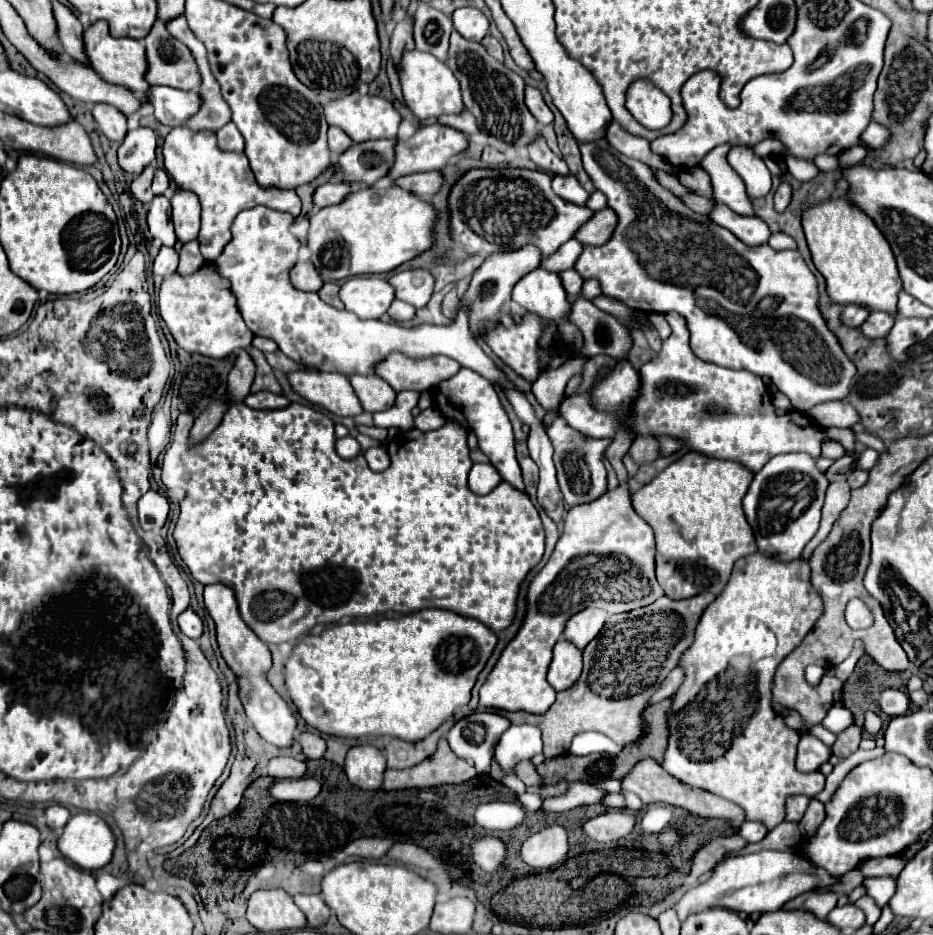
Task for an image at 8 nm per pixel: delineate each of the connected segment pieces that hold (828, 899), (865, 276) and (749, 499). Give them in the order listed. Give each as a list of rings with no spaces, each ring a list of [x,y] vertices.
[[[806,891],[796,899],[790,899],[784,909],[806,909],[812,911],[816,917],[826,919],[830,909],[836,905],[838,897],[834,893],[820,893],[820,891]]]
[[[838,197],[804,211],[802,227],[812,253],[812,261],[824,275],[826,293],[834,303],[854,303],[866,307],[868,311],[886,311],[890,315],[896,313],[902,279],[898,275],[890,245],[868,215],[854,209],[846,197]]]
[[[788,453],[772,457],[762,471],[754,475],[744,497],[744,513],[754,529],[758,551],[766,557],[778,557],[782,563],[800,559],[806,543],[818,533],[826,489],[828,479],[816,469],[810,455]]]

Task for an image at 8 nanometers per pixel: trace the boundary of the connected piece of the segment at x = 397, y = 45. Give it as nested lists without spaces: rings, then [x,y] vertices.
[[[406,15],[396,27],[394,33],[390,37],[390,57],[394,67],[398,69],[400,59],[404,55],[404,51],[412,51],[414,49],[414,39],[412,39],[412,15]]]

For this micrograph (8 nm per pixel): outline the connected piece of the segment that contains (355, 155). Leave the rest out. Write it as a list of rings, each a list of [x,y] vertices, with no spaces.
[[[364,141],[346,149],[336,163],[338,179],[346,185],[366,183],[372,185],[386,175],[394,161],[394,141]]]

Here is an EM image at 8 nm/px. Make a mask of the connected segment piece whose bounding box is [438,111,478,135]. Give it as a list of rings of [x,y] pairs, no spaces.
[[[464,111],[464,115],[442,115],[438,121],[440,121],[442,125],[454,127],[456,131],[462,131],[462,133],[466,133],[466,135],[474,135],[474,133],[478,131],[478,127],[476,127],[476,123],[474,123],[474,117],[472,117],[468,111]]]

